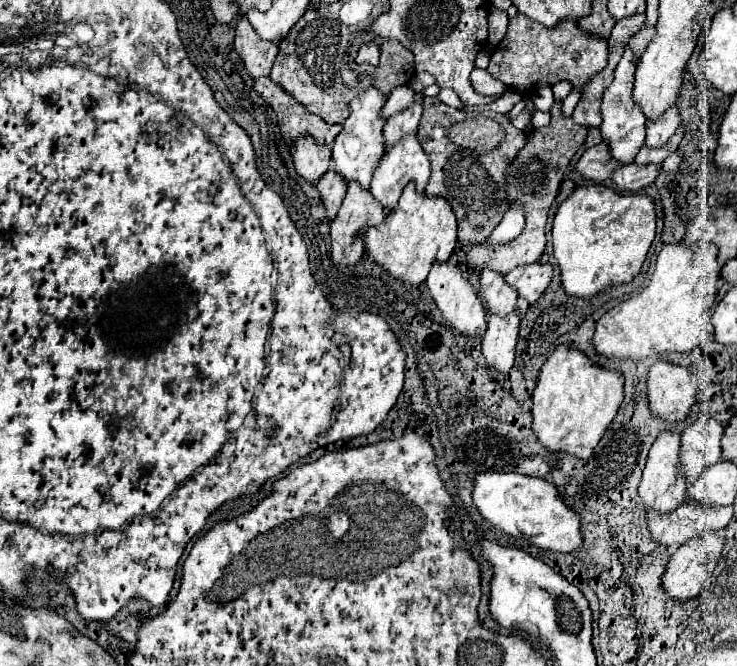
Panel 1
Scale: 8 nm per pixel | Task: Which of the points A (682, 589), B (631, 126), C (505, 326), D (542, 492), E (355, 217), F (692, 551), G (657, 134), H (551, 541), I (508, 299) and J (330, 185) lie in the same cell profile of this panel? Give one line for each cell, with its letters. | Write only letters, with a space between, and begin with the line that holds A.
A F
B
C
D H
E
G
I
J

